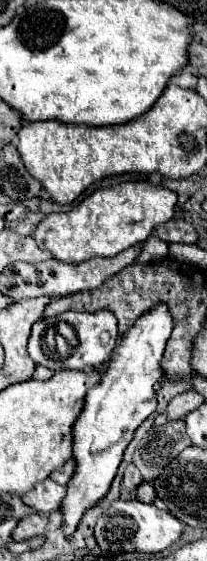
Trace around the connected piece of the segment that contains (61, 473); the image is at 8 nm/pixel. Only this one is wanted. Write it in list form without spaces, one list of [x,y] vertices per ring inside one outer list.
[[[69,459],[61,469],[57,469],[57,471],[51,473],[51,479],[53,479],[55,483],[59,483],[59,485],[67,485],[67,483],[71,481],[73,473],[75,473],[75,461]]]

